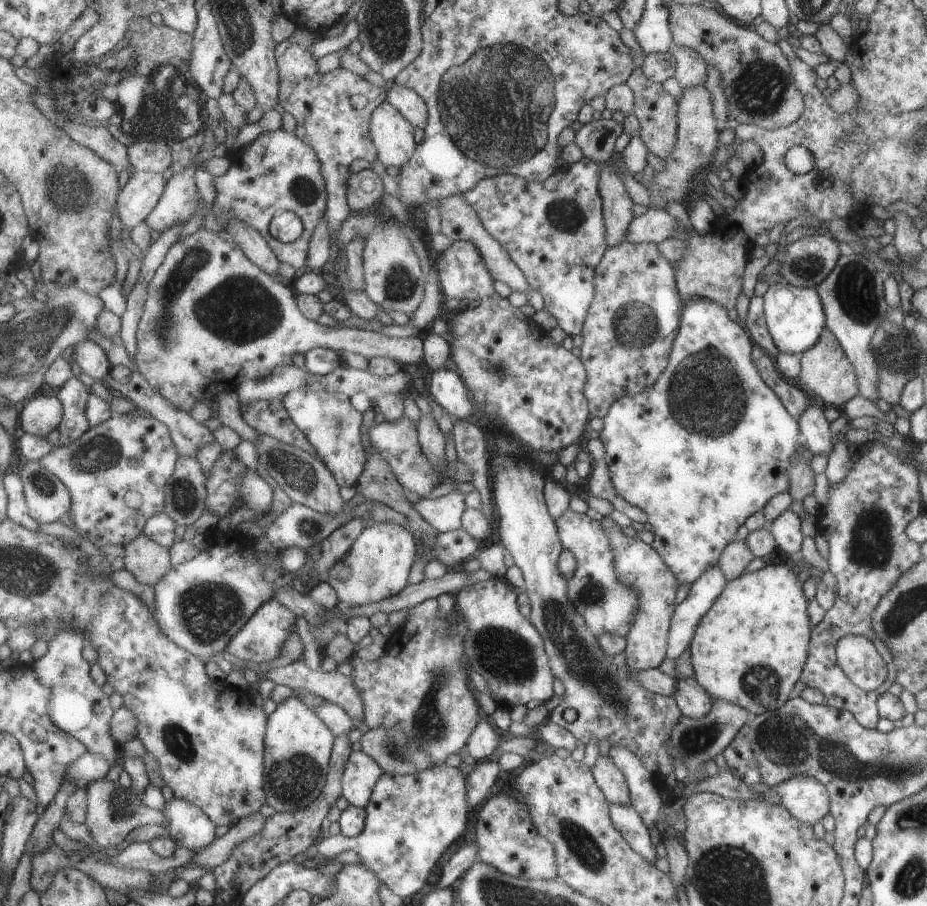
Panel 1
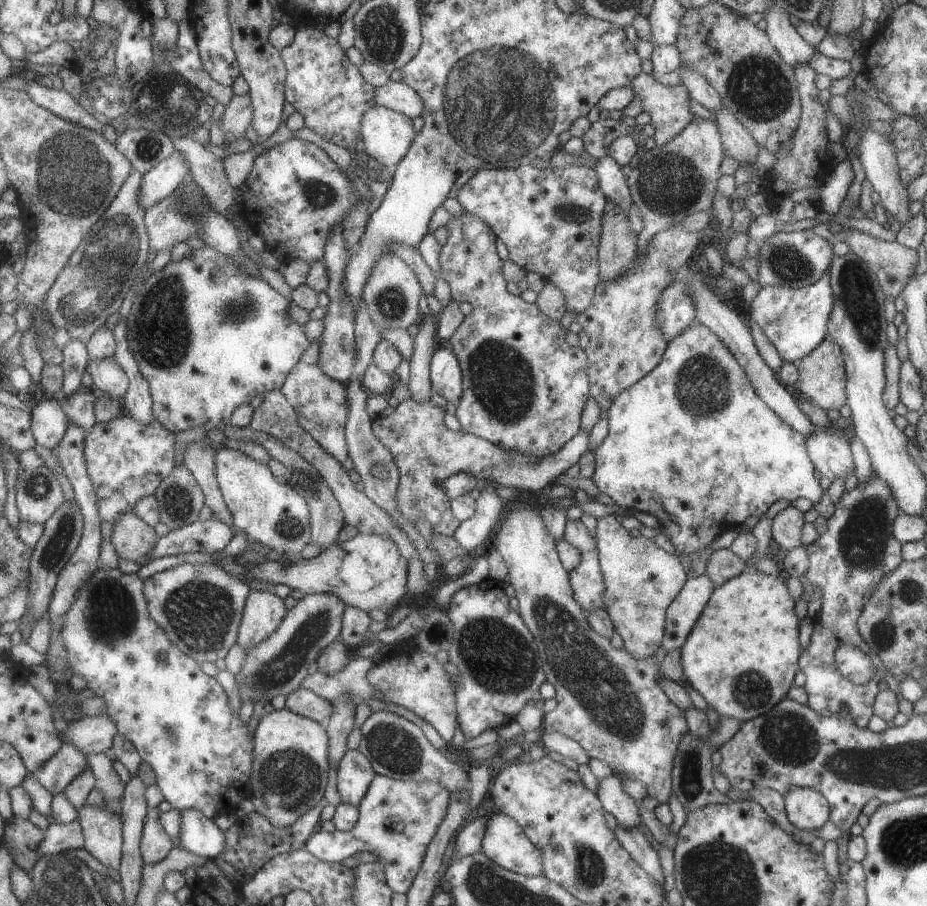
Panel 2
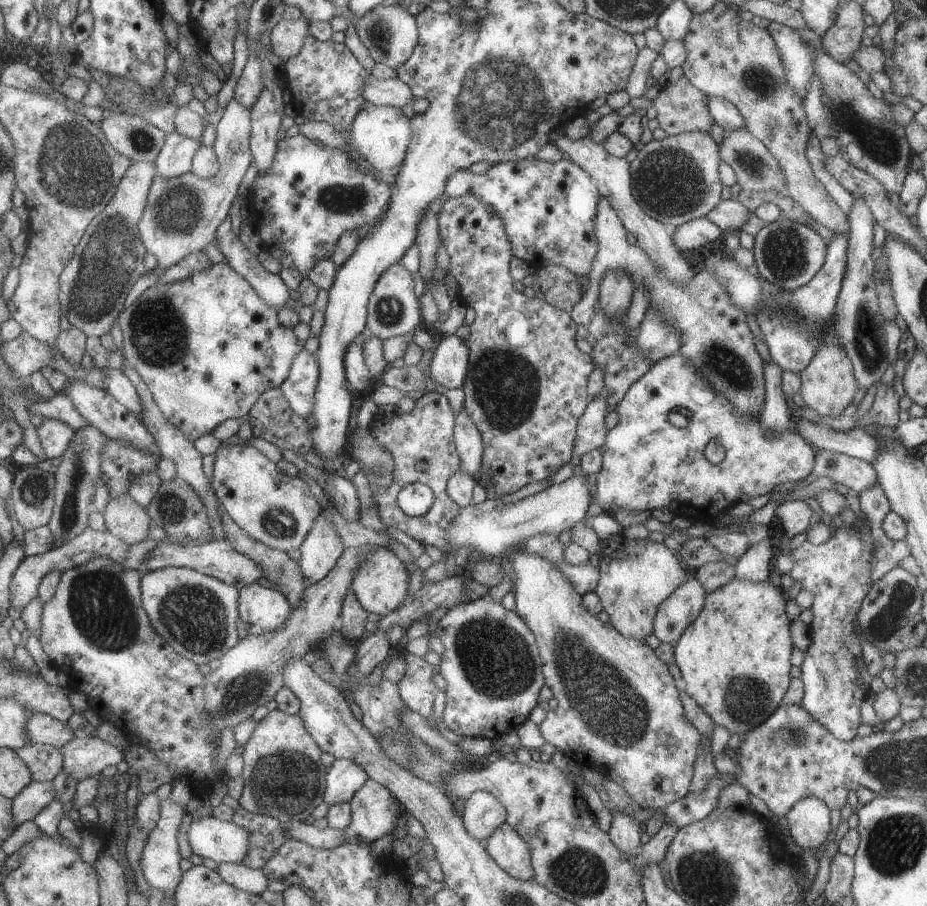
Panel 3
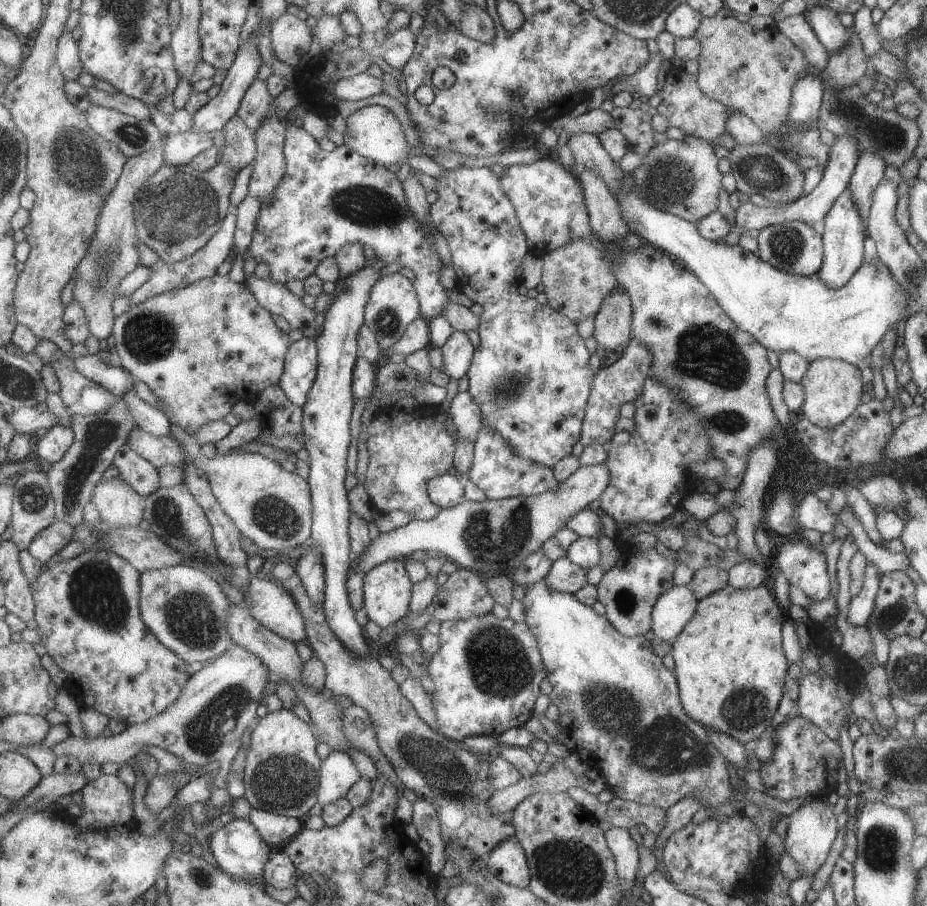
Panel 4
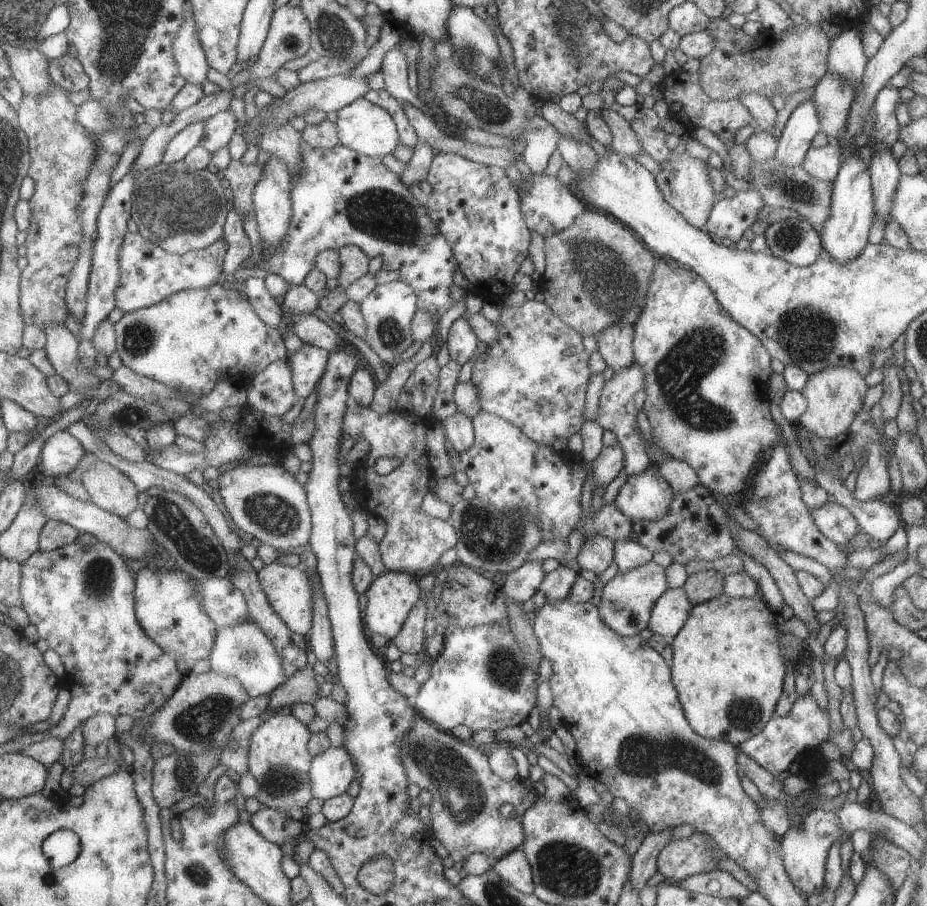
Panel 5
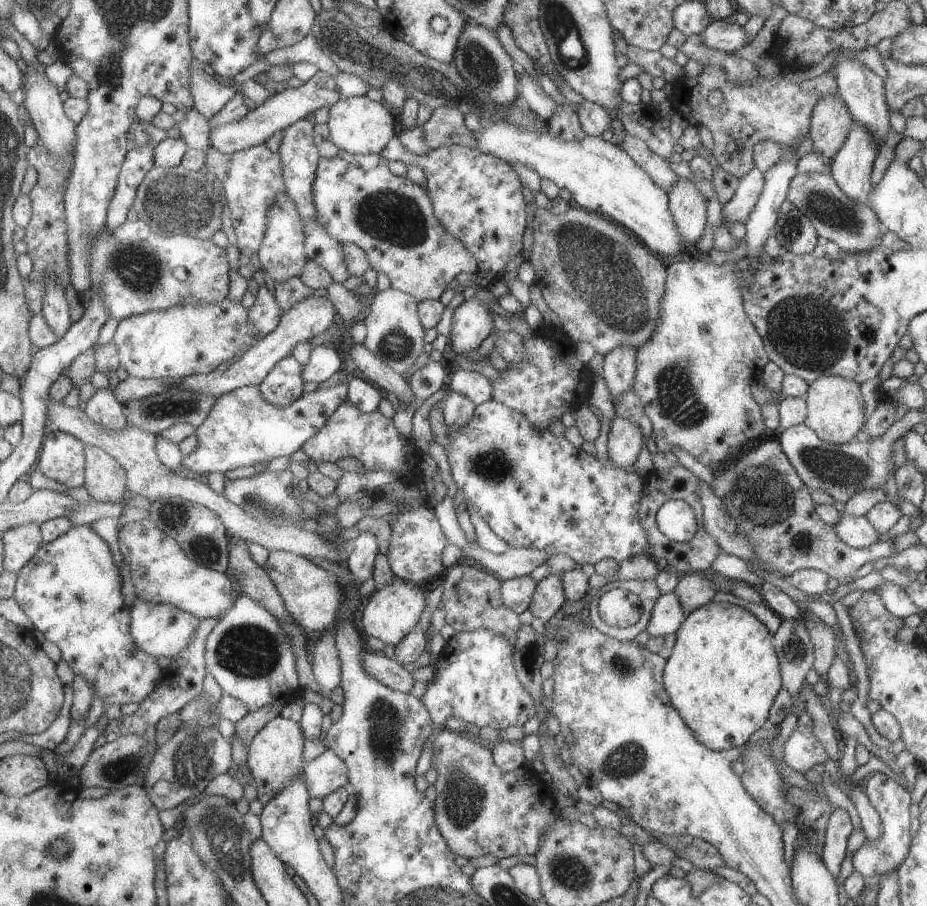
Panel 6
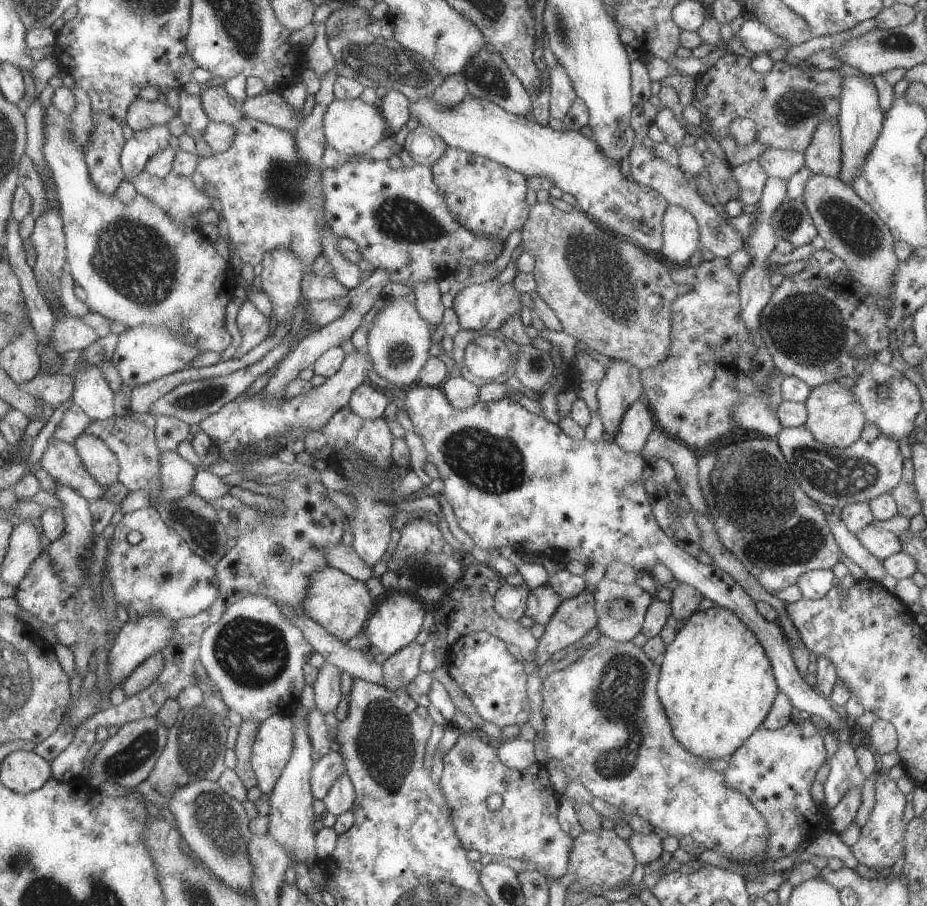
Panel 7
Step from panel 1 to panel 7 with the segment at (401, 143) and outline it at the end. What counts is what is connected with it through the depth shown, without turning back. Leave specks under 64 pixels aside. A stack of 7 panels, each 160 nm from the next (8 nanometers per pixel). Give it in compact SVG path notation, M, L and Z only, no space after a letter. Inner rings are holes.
M363 98L335 99L324 116L324 129L328 144L336 148L345 158L366 155L373 146L385 138L387 123L377 104L367 104Z

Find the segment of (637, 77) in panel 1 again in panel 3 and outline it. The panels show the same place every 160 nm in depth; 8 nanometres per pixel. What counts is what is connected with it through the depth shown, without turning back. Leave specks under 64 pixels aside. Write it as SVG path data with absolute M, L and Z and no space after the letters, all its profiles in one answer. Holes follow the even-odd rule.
M683 74L674 83L660 87L651 103L665 136L689 131L709 133L714 123L706 107L706 96Z

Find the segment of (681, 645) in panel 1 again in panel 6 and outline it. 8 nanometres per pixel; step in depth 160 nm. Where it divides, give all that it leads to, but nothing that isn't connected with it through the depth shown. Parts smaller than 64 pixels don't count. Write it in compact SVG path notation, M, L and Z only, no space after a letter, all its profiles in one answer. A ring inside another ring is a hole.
M661 593L655 600L650 612L646 631L649 637L664 637L676 632L686 614L679 604L675 593Z

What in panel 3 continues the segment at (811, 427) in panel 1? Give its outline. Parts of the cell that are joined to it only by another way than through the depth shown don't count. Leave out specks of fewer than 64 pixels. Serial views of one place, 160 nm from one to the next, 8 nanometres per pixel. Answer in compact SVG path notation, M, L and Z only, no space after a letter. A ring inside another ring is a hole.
M818 449L814 452L812 471L815 476L827 476L833 482L843 484L855 492L877 483L871 463L827 449Z

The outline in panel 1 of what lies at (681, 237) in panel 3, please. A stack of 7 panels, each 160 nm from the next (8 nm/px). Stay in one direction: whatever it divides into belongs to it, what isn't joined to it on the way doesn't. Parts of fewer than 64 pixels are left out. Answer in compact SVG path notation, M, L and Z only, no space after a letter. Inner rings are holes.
M627 241L608 246L594 268L594 298L581 327L582 345L577 356L585 369L583 392L588 404L589 420L602 419L609 406L618 398L649 388L667 366L683 308L677 292L674 269L674 264L659 254L656 244L633 244Z

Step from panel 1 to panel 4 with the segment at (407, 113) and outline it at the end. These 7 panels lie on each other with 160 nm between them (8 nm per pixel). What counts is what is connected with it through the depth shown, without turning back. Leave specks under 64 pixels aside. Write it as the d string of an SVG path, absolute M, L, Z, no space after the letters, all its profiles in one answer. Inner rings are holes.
M361 73L357 76L347 76L334 85L336 96L342 100L361 100L375 94L381 94L383 82L371 74Z

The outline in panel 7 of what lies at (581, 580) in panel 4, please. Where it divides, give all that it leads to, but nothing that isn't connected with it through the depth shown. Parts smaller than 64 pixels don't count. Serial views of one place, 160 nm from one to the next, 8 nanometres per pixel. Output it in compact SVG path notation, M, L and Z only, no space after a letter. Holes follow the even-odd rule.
M541 585L528 590L525 616L534 623L546 625L563 599L549 585Z

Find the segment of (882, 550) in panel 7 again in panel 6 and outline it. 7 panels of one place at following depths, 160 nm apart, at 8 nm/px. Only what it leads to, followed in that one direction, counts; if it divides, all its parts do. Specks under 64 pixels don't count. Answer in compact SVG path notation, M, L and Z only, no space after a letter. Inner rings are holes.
M841 512L832 529L841 542L854 549L865 548L879 541L878 532L863 515L845 515Z

